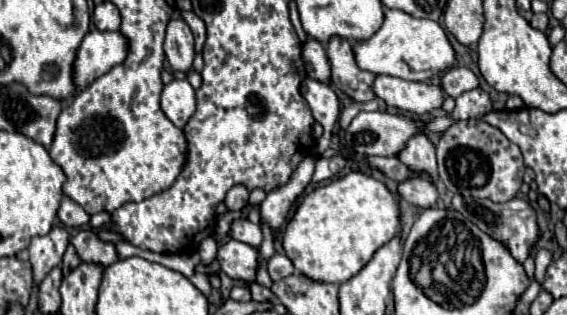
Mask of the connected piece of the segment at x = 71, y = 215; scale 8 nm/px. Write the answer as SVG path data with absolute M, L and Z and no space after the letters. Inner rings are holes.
M64 197L62 205L58 209L58 219L66 227L82 227L82 225L88 223L90 215L86 215L84 209L78 203L74 203L70 197Z

